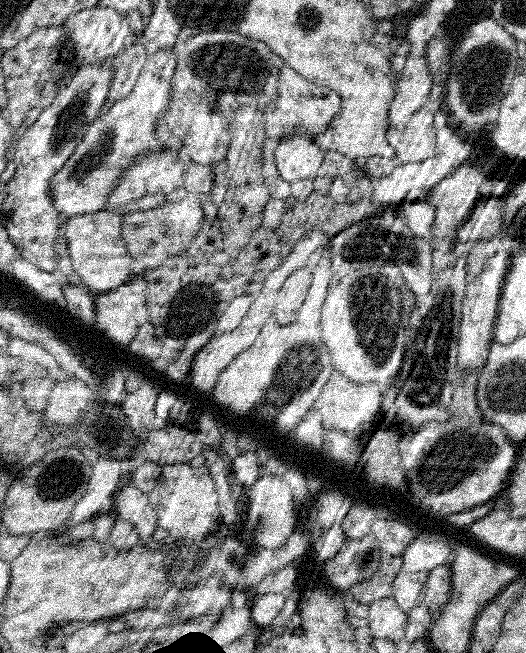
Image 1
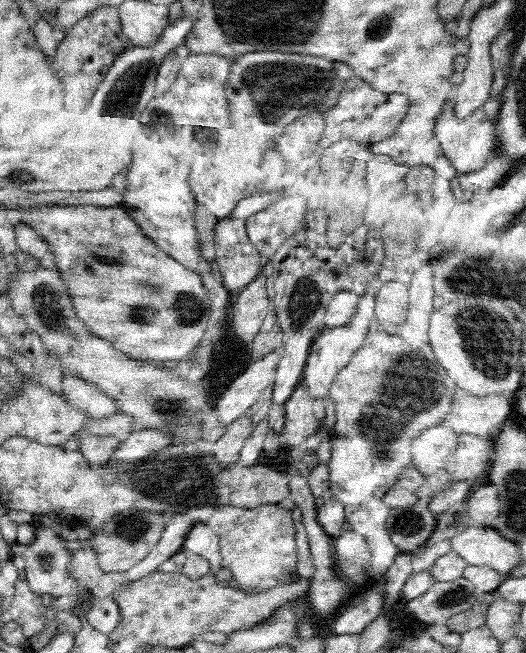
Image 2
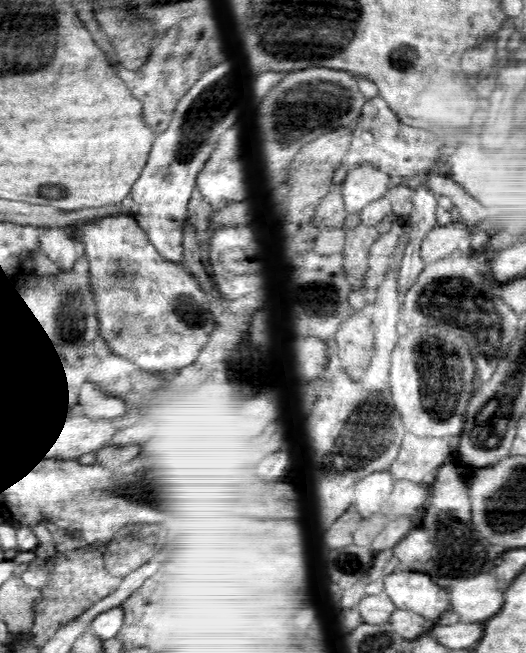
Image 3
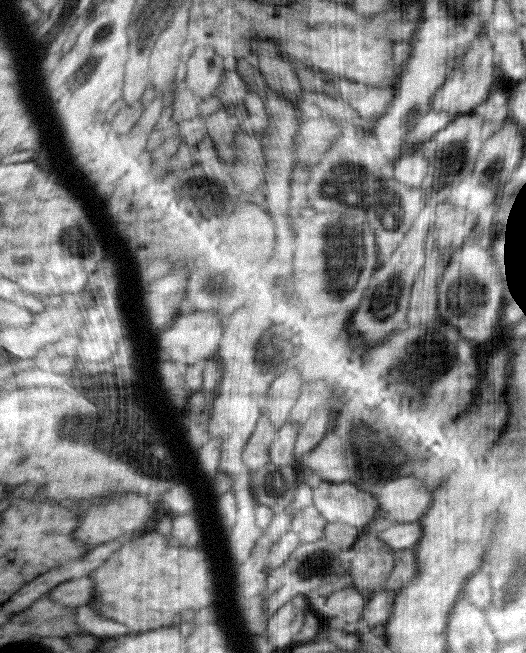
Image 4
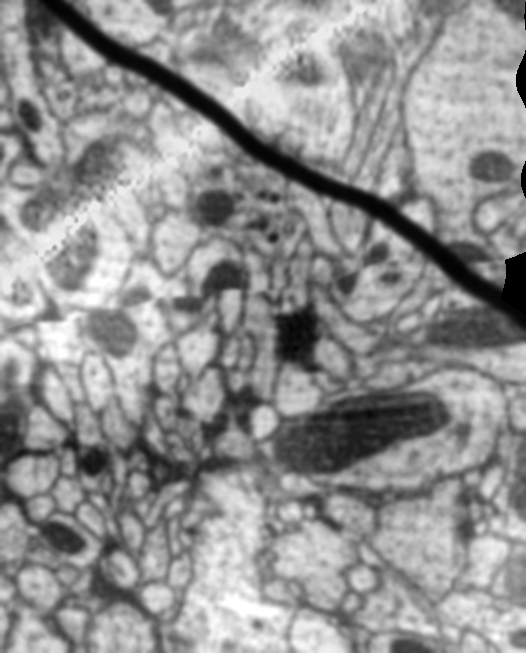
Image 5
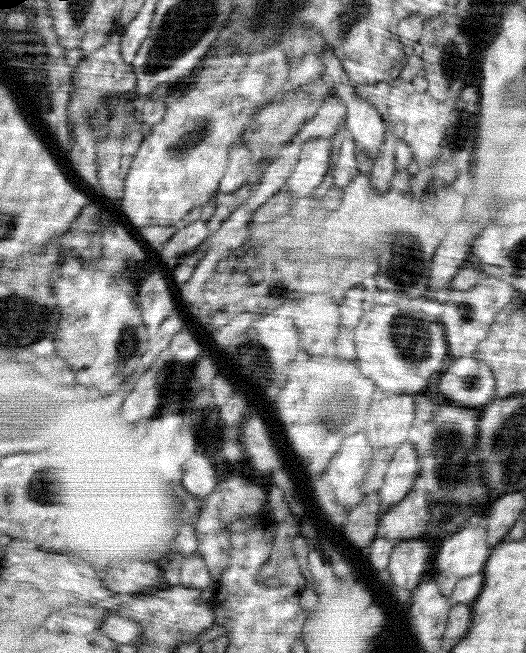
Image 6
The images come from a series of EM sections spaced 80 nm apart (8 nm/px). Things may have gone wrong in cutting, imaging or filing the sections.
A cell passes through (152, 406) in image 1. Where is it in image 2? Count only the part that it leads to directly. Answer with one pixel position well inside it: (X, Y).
(228, 446)

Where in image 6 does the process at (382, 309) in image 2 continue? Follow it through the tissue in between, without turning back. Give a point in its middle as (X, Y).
(317, 315)

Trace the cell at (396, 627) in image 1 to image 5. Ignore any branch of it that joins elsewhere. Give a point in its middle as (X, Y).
(37, 584)

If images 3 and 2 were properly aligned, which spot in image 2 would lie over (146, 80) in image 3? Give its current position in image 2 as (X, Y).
(72, 56)

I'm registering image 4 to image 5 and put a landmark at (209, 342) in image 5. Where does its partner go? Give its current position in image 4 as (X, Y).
(173, 338)

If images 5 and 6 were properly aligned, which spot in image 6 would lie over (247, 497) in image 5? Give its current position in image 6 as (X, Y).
(237, 563)

